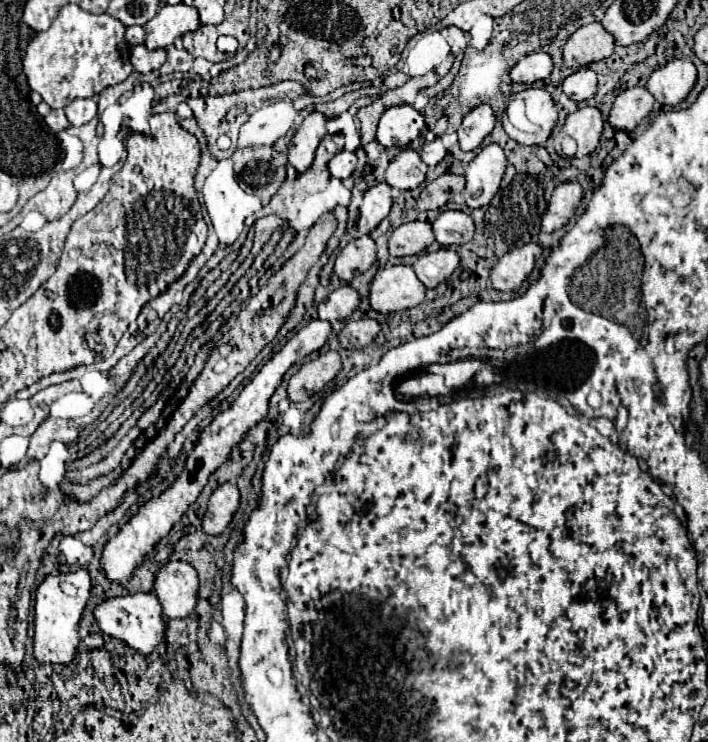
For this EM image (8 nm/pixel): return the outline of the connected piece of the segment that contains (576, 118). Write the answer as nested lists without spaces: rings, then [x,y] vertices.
[[[597,107],[577,109],[575,113],[571,113],[567,117],[563,129],[555,137],[555,149],[557,149],[557,153],[561,153],[561,141],[563,141],[565,135],[569,135],[577,141],[575,157],[589,155],[599,145],[601,133],[603,133],[603,115],[601,115],[601,111]]]

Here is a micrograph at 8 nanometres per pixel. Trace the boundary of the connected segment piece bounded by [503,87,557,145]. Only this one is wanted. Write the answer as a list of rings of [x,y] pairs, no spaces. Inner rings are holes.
[[[529,87],[521,93],[517,93],[517,97],[521,97],[527,105],[527,119],[537,125],[535,133],[527,133],[521,131],[517,127],[513,127],[507,119],[507,115],[503,115],[503,127],[507,131],[507,135],[517,141],[519,145],[543,145],[553,127],[557,125],[557,107],[551,99],[551,95],[545,89],[537,89],[537,87]]]

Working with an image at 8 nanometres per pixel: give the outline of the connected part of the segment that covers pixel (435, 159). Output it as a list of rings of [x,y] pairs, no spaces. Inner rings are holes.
[[[437,137],[435,141],[431,141],[431,143],[427,143],[427,145],[423,145],[421,147],[421,159],[429,165],[429,167],[435,167],[439,161],[443,161],[443,157],[445,157],[445,147],[443,147],[443,143],[441,143],[441,139]]]

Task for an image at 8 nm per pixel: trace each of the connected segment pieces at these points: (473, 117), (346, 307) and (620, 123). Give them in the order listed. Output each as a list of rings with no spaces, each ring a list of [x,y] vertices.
[[[489,105],[475,107],[469,115],[465,115],[461,127],[457,129],[459,145],[463,151],[473,151],[481,145],[481,141],[493,131],[495,127],[495,115]]]
[[[341,285],[325,301],[319,303],[319,307],[317,307],[319,319],[325,319],[325,321],[349,319],[353,315],[353,311],[359,307],[359,303],[361,303],[359,293],[349,285]]]
[[[645,87],[625,89],[617,95],[609,113],[609,125],[617,131],[635,131],[635,127],[653,111],[653,95]]]

